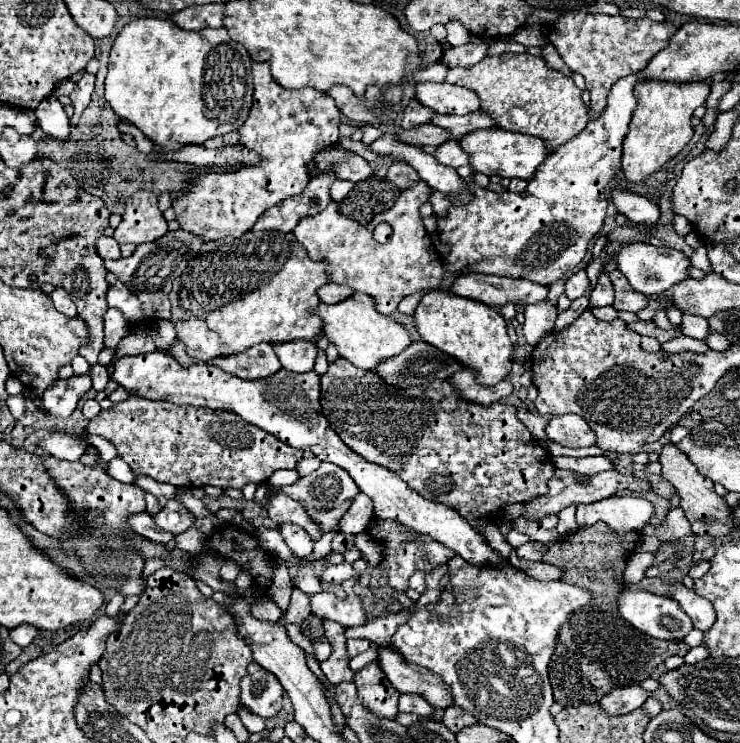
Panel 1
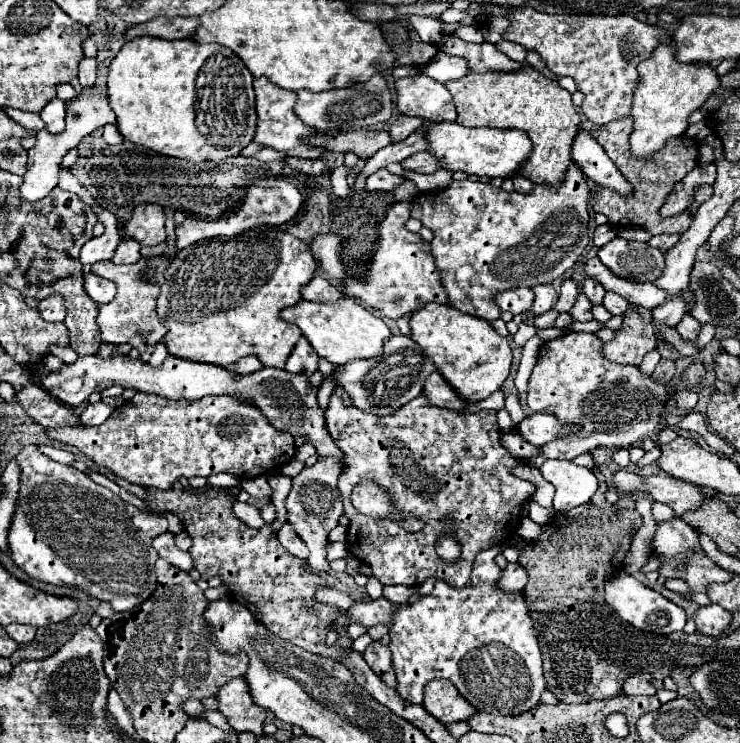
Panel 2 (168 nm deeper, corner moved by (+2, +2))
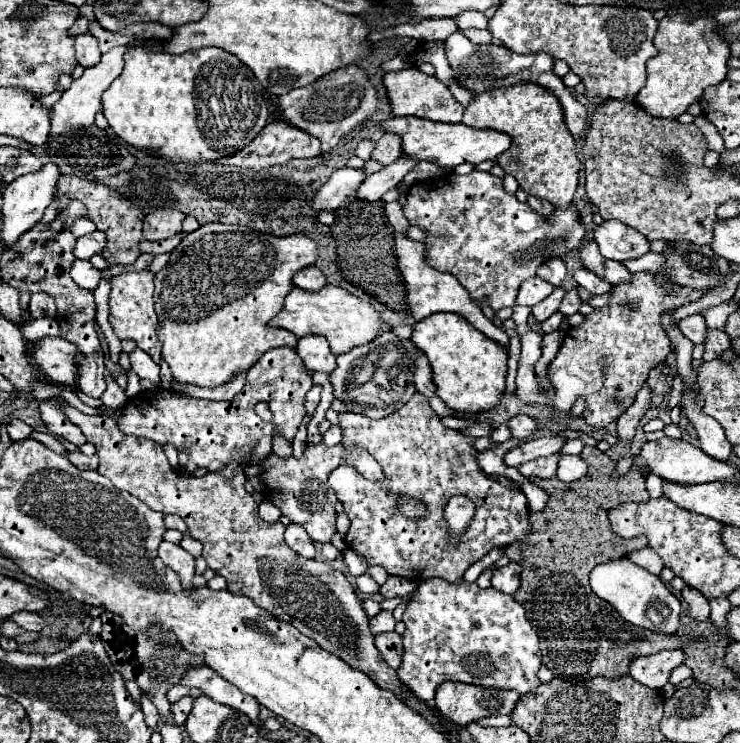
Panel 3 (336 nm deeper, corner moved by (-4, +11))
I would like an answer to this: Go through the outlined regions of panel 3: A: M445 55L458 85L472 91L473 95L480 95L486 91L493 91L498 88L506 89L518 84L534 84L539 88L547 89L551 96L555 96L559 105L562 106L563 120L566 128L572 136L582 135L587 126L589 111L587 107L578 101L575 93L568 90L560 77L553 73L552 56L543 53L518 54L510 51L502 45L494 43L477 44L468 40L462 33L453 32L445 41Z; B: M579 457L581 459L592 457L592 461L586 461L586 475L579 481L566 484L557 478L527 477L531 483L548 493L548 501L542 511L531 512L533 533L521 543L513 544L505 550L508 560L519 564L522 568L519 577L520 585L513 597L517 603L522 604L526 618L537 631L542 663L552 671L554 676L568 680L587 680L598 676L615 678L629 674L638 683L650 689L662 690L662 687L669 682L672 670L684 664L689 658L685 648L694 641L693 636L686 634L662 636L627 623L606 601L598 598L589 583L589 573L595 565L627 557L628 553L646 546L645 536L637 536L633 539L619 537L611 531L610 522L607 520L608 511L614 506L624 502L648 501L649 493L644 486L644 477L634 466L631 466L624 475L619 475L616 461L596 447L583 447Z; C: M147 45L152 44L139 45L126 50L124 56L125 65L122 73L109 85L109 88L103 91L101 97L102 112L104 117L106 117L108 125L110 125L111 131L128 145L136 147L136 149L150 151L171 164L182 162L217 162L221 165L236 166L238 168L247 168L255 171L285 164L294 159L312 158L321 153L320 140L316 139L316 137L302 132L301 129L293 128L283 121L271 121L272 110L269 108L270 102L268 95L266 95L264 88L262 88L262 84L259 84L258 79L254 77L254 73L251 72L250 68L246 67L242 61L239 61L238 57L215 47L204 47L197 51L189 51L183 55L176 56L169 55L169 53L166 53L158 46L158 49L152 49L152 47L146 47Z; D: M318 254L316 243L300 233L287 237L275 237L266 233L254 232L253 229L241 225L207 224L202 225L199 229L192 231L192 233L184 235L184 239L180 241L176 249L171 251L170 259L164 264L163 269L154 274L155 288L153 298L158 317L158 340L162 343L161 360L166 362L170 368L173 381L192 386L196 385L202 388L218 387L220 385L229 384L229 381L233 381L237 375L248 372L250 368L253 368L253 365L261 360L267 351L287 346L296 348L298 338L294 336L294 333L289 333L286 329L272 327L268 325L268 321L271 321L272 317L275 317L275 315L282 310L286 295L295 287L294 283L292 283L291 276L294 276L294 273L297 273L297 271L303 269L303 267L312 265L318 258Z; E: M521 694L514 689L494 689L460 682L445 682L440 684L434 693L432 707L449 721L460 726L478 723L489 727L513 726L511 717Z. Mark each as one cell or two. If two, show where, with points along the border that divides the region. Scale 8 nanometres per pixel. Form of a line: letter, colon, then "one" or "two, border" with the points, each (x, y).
A: one
B: two, border (684, 650), (677, 647), (638, 656), (629, 665), (629, 673)
C: two, border (270, 121), (251, 141), (248, 141), (236, 152), (228, 156), (222, 156), (217, 162)
D: one
E: two, border (510, 715), (493, 715), (474, 721)

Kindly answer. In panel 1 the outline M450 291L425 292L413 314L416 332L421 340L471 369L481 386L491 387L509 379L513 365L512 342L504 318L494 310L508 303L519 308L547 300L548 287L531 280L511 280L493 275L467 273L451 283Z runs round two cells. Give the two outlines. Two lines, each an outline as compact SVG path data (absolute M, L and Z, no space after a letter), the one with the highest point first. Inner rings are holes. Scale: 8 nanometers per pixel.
M467 273L451 283L451 293L490 308L500 308L508 303L519 308L547 300L548 287L531 280L511 280L493 275Z
M437 289L424 293L412 318L423 342L471 369L481 386L491 387L509 379L513 365L512 342L508 338L507 323L493 308L461 298L451 291Z

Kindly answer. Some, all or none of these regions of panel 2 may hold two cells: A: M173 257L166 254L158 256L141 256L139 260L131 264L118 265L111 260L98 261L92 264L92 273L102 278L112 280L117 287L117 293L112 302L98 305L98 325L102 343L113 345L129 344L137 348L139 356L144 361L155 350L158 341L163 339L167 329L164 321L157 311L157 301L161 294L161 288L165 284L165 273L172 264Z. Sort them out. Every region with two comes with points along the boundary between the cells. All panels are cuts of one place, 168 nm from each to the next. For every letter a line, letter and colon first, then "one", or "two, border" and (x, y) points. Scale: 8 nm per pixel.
A: one

